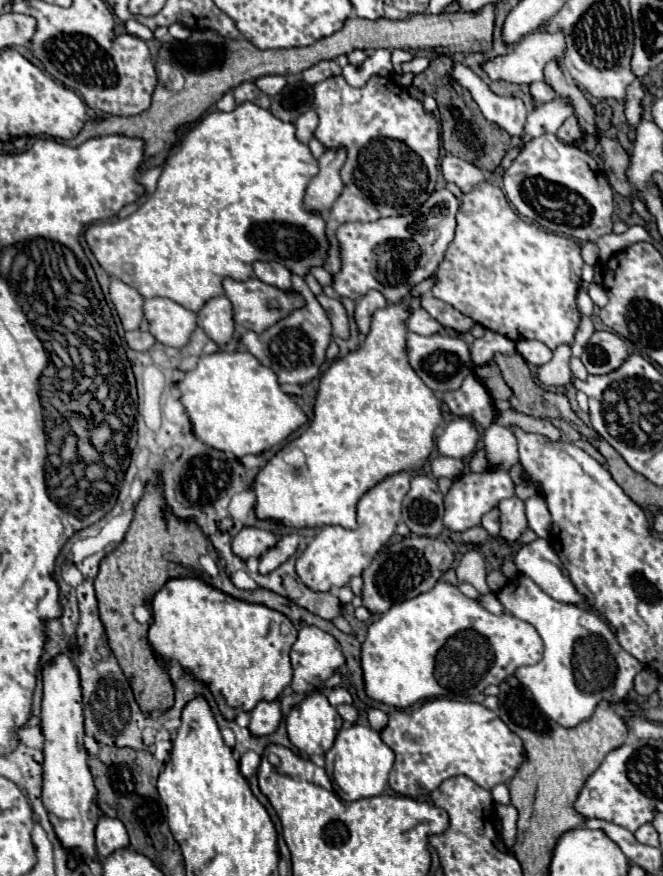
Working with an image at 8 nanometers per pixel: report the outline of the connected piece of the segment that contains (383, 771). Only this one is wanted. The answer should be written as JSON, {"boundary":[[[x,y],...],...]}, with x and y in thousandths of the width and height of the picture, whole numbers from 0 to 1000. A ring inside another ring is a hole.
{"boundary":[[[531,826],[525,831],[516,831],[507,838],[504,852],[492,858],[492,863],[492,881],[501,884],[504,900],[516,913],[531,916],[543,911],[558,911],[582,902],[585,884],[594,872],[594,858],[576,847],[573,838],[558,829]]]}

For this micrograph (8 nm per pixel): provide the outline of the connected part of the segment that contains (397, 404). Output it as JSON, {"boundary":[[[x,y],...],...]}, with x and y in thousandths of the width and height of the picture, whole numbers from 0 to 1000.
{"boundary":[[[658,313],[627,324],[627,329],[621,329],[621,338],[612,338],[597,347],[585,347],[567,354],[561,361],[561,374],[549,393],[537,402],[510,409],[486,427],[474,463],[474,477],[468,486],[437,507],[459,516],[462,527],[452,534],[434,532],[425,525],[425,516],[419,516],[389,539],[383,548],[389,591],[413,591],[440,603],[513,598],[525,605],[537,605],[537,575],[561,555],[591,541],[627,537],[646,525],[655,511],[655,491],[667,484],[667,468],[655,447],[633,434],[633,429],[627,429],[627,425],[615,416],[612,363],[618,361],[618,345],[624,340],[633,340],[655,324]]]}

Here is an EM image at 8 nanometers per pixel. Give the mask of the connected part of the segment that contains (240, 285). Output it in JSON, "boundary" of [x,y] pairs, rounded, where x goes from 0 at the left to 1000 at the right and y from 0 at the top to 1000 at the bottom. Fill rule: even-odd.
{"boundary":[[[341,317],[338,320],[338,333],[344,338],[344,342],[350,345],[353,349],[353,365],[356,370],[374,374],[374,377],[383,377],[383,379],[398,379],[401,374],[407,374],[410,370],[416,370],[419,365],[431,363],[440,354],[446,352],[456,352],[459,349],[459,342],[452,336],[446,333],[425,333],[413,326],[404,326],[386,317],[377,317],[371,322],[356,322],[350,317]]]}

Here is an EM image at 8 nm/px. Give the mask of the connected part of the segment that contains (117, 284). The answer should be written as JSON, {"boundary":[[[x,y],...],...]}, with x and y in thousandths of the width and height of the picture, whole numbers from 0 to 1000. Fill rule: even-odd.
{"boundary":[[[175,317],[166,324],[166,340],[175,349],[175,356],[184,365],[187,377],[205,377],[217,363],[217,356],[214,356],[217,340],[199,326],[193,326]]]}

